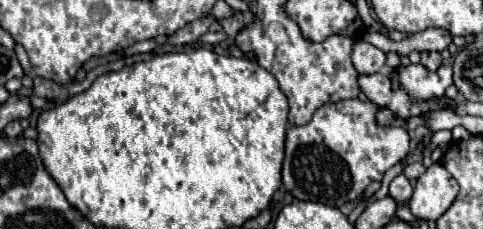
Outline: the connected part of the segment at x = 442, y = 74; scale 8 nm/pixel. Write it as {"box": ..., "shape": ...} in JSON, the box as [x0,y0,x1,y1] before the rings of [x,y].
{"box":[390,63,452,103],"shape":[[[410,63],[390,71],[390,79],[396,79],[410,99],[420,103],[444,95],[446,87],[452,85],[452,69],[440,65],[436,71],[428,71],[422,63]]]}

